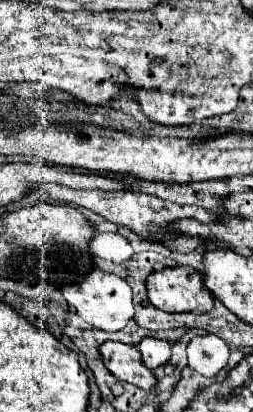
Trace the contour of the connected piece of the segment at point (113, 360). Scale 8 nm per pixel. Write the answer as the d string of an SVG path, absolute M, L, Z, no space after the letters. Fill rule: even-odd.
M105 342L99 348L107 370L121 382L131 382L143 390L151 390L157 386L157 378L151 370L147 370L141 362L141 354L131 344L121 342Z

